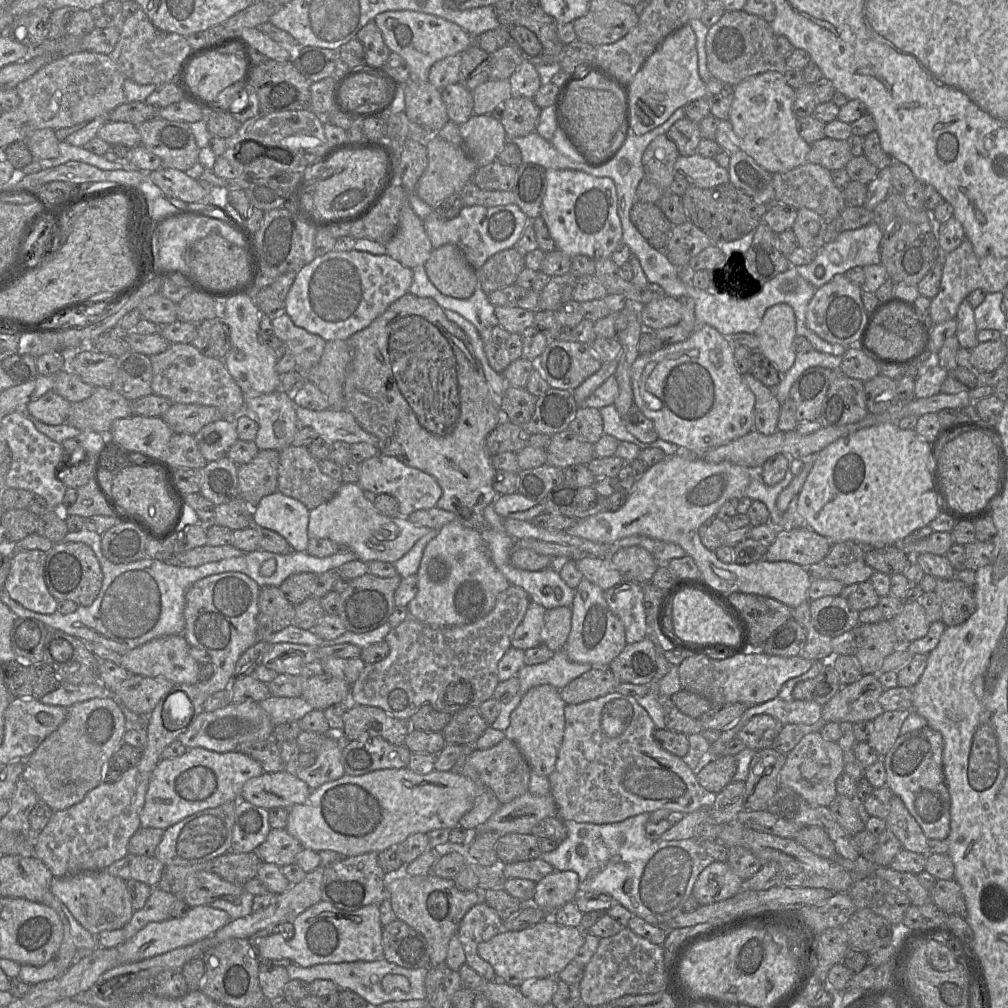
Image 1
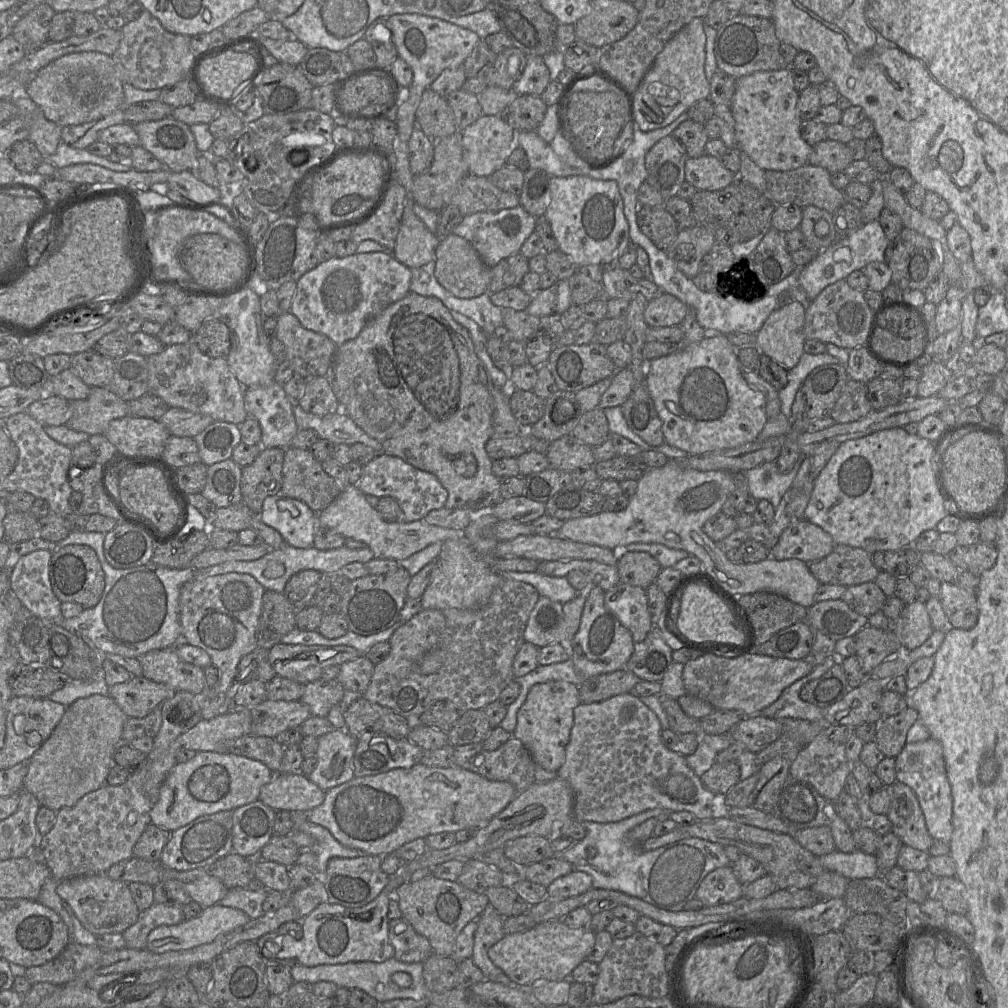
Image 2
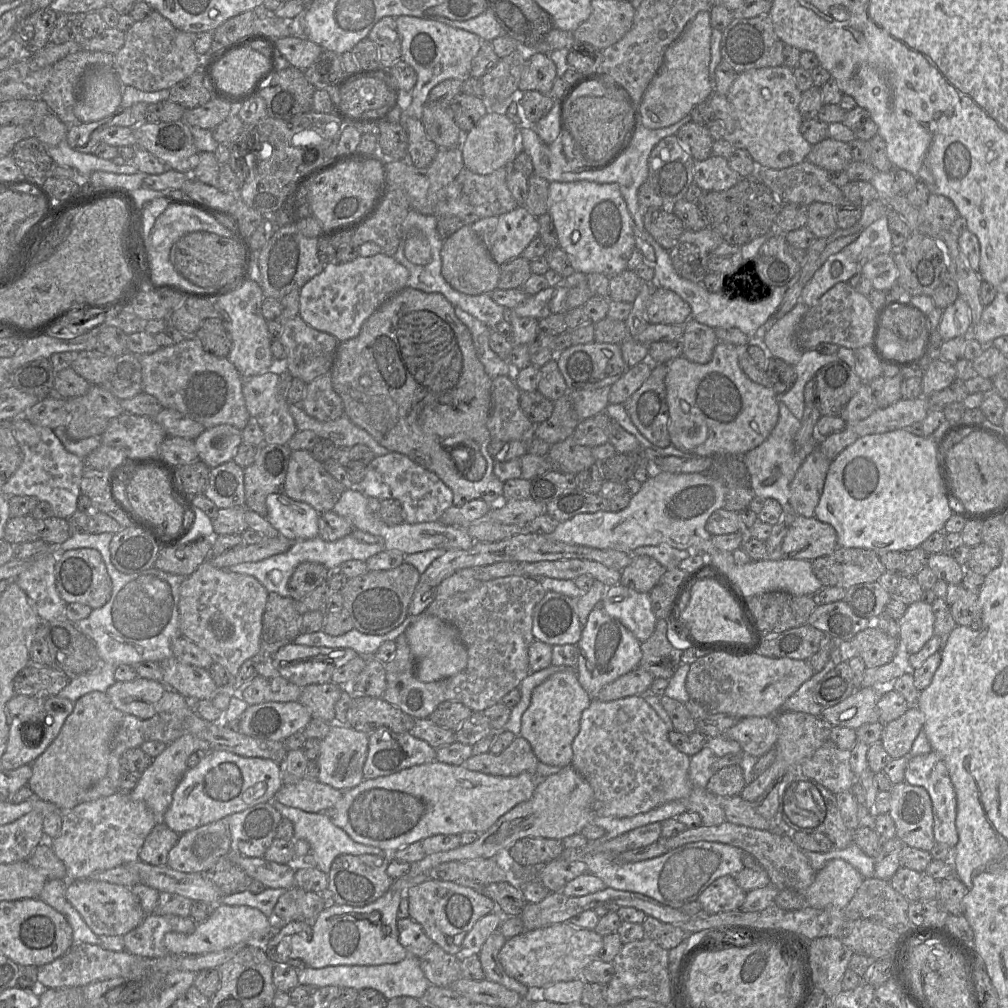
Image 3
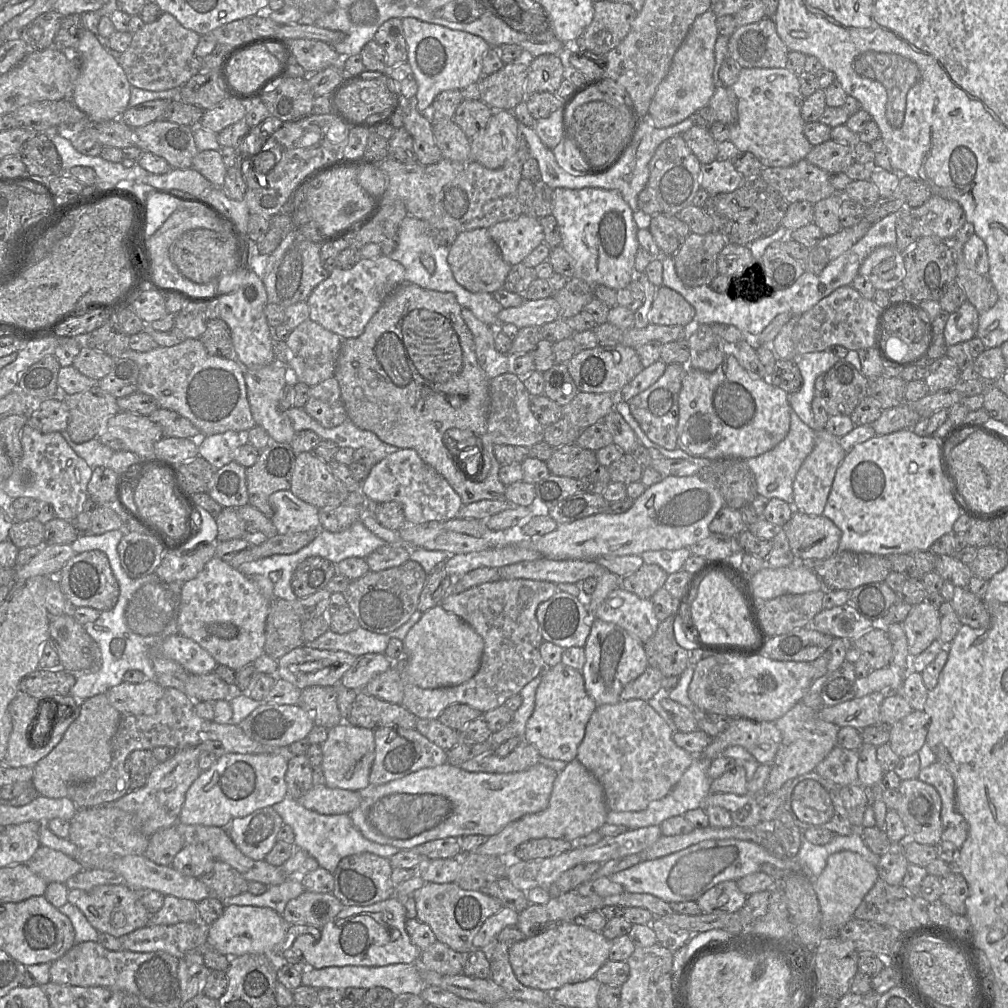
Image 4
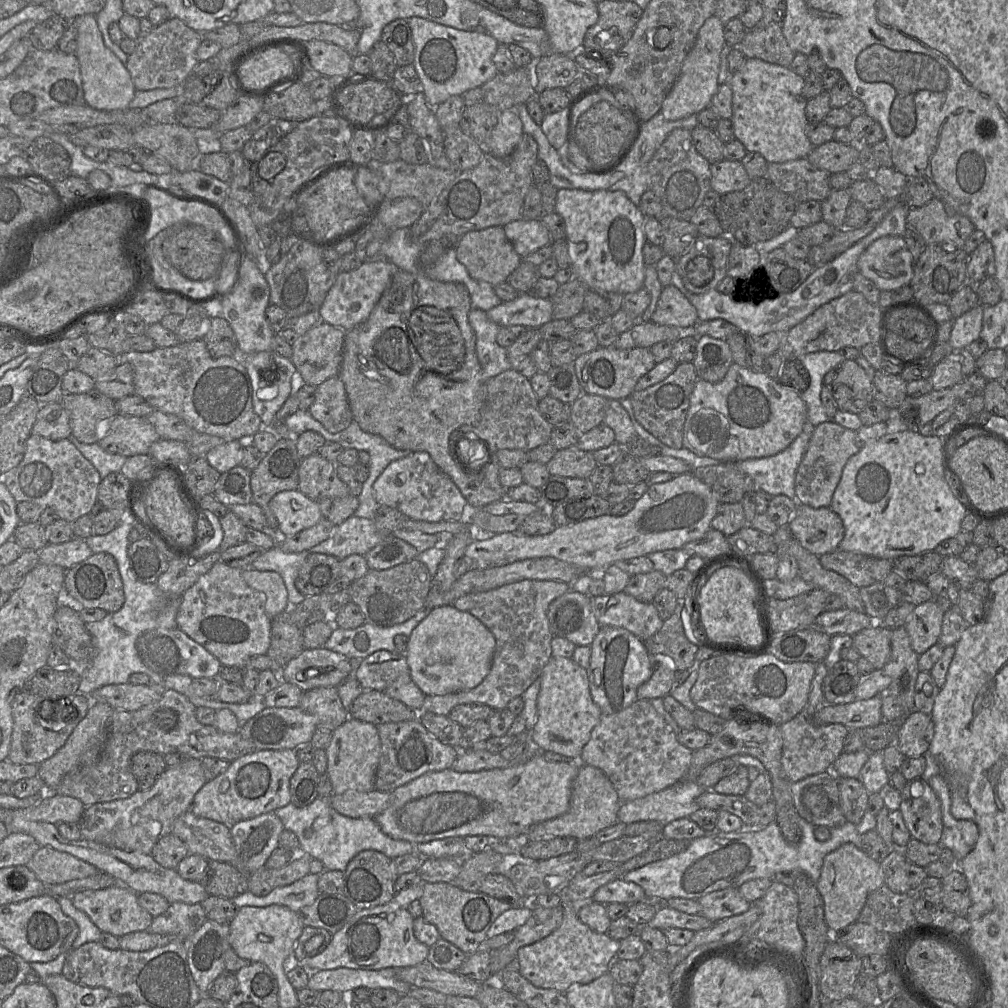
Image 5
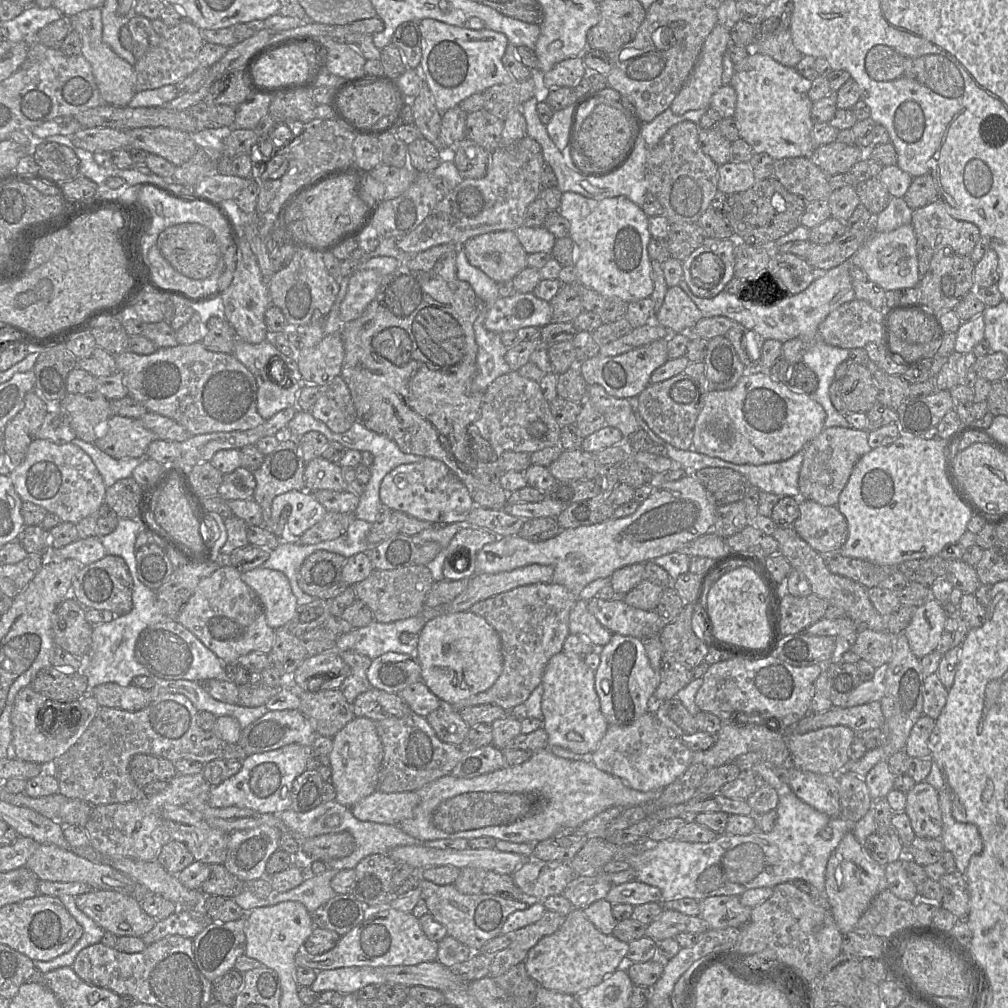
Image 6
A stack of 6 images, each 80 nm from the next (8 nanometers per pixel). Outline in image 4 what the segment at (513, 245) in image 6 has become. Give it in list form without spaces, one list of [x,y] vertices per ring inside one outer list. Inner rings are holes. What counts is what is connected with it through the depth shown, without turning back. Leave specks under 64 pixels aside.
[[[487,228],[459,232],[453,244],[449,246],[447,261],[455,280],[472,293],[494,293],[502,288],[512,266],[502,258]]]

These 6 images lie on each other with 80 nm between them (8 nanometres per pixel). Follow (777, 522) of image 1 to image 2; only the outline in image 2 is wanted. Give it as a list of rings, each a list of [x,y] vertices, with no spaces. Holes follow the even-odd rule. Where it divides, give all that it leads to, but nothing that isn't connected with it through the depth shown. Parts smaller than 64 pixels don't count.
[[[801,454],[787,473],[779,472],[776,460],[745,471],[750,496],[757,500],[768,500],[776,508],[783,495],[790,489],[806,457],[809,456]]]

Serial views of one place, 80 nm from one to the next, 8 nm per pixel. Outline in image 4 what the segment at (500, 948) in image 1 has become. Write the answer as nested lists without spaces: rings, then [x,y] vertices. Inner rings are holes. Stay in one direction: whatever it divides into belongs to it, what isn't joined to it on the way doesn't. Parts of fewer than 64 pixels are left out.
[[[574,921],[563,923],[509,946],[509,962],[516,978],[530,988],[554,992],[566,984],[593,978],[608,960],[611,941],[601,932],[593,931]]]

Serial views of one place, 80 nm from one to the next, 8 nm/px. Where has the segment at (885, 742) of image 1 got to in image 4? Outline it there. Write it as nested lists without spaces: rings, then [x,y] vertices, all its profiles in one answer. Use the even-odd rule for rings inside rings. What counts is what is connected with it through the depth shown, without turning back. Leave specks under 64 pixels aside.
[[[913,710],[890,726],[888,744],[900,757],[918,753],[926,743],[929,716],[922,710]]]

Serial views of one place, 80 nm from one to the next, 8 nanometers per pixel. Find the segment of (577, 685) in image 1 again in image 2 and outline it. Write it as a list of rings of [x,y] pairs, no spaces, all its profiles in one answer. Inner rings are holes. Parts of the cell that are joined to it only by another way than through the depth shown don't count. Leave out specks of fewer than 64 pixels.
[[[627,669],[584,678],[578,686],[583,704],[601,702],[613,696],[629,693],[641,679]]]

